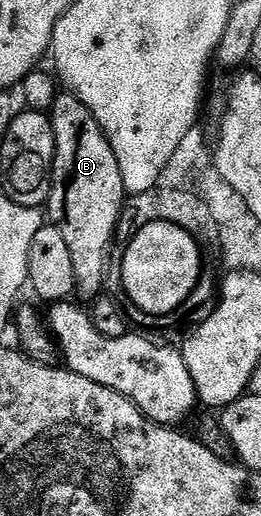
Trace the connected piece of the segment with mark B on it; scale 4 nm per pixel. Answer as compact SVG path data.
M74 97L60 98L53 109L53 122L57 179L58 182L63 182L63 187L56 186L52 190L49 203L50 206L59 207L59 215L63 218L61 226L65 245L69 245L69 253L73 256L78 294L91 299L103 287L103 278L107 275L107 250L115 239L115 230L123 215L123 199L128 198L128 193L122 181L121 165L117 163L117 153L113 153L97 117L85 104Z

